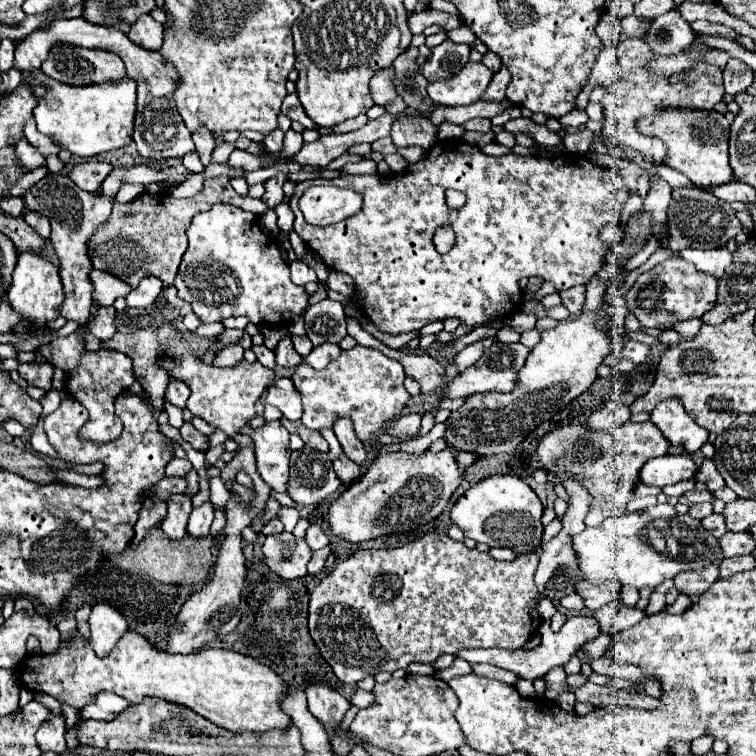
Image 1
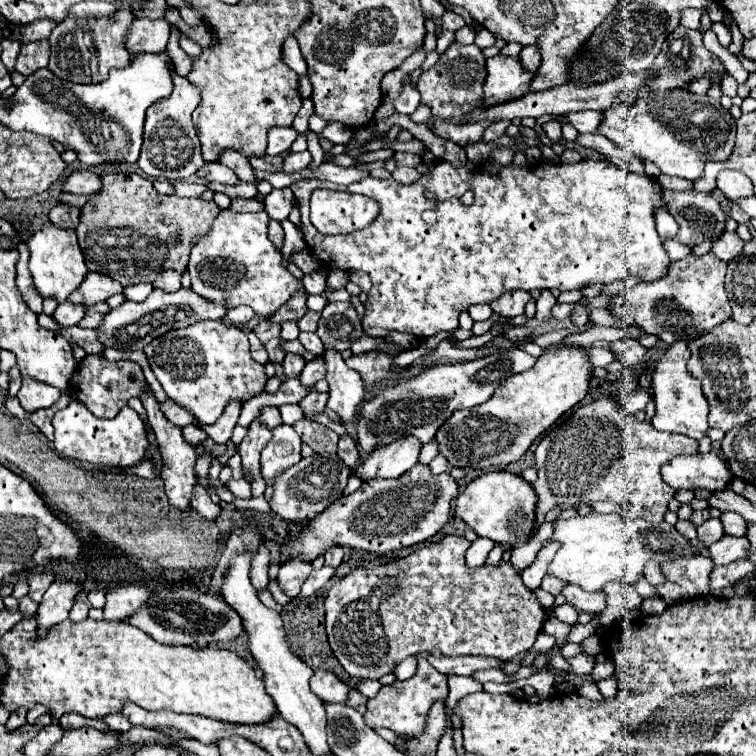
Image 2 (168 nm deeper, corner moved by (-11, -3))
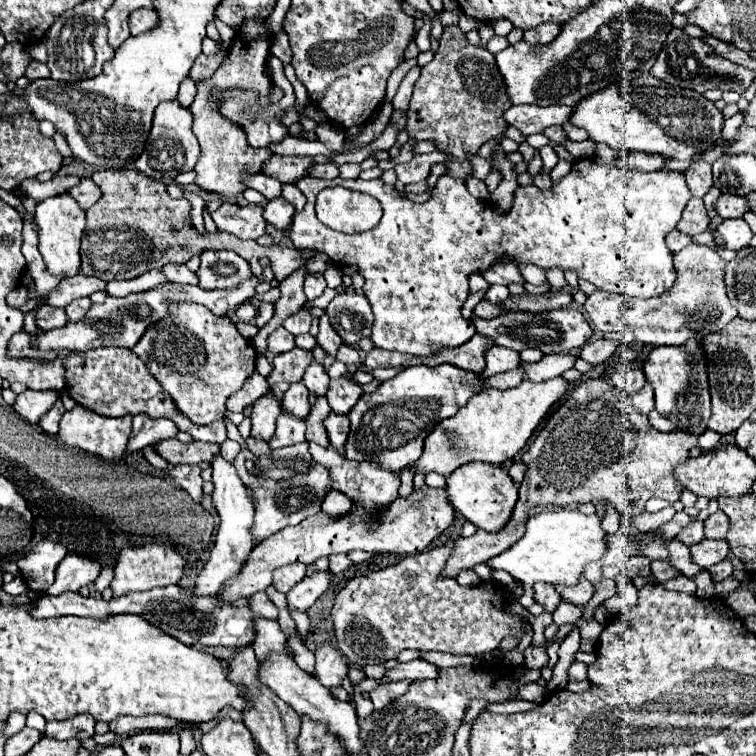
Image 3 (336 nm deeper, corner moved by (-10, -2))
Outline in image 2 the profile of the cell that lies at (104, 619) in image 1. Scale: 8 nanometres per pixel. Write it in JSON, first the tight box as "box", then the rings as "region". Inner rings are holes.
{"box":[104,584,150,620],"region":[[[126,584],[106,594],[104,618],[122,620],[124,616],[136,612],[148,598],[150,588],[146,584]]]}

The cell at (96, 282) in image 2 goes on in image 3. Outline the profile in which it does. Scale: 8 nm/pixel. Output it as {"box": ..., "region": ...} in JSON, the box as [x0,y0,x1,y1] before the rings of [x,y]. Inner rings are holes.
{"box":[47,273,107,307],"region":[[[77,273],[75,277],[63,279],[55,291],[47,295],[47,303],[53,307],[65,307],[71,301],[79,297],[89,297],[95,291],[103,291],[107,287],[105,281],[99,281],[97,277],[87,277],[83,273]]]}

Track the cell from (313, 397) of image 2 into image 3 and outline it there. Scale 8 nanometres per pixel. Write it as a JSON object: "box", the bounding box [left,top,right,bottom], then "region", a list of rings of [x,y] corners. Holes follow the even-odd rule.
{"box":[303,363,329,397],"region":[[[311,363],[309,369],[307,369],[305,375],[303,375],[303,381],[305,381],[307,389],[309,389],[311,393],[315,393],[317,397],[325,397],[325,395],[327,395],[327,389],[329,389],[329,375],[323,371],[321,365]]]}

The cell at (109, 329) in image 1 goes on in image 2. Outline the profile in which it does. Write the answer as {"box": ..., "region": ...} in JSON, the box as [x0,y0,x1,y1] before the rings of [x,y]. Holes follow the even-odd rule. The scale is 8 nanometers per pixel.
{"box":[78,302,110,328],"region":[[[96,302],[94,306],[88,306],[88,310],[86,310],[84,318],[78,322],[78,326],[80,328],[96,328],[96,326],[100,326],[100,322],[102,322],[102,318],[104,318],[104,314],[108,310],[110,310],[110,306],[106,302]]]}

